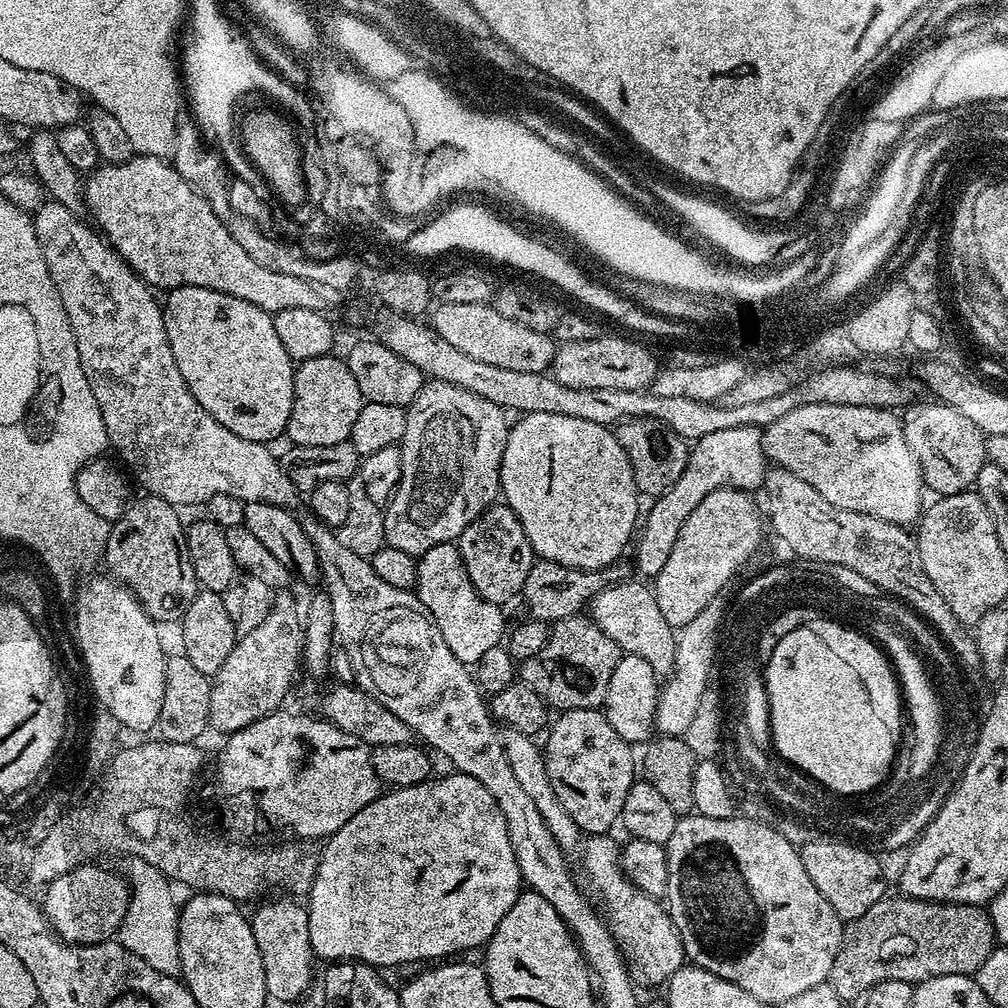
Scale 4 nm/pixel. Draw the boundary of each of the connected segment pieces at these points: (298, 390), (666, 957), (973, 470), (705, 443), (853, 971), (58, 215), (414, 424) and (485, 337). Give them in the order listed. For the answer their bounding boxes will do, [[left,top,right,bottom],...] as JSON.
[[287,354,366,450],[578,834,686,985],[901,402,988,496],[636,424,766,578],[828,894,998,1002],[32,198,298,506],[382,379,510,558],[430,302,558,372]]

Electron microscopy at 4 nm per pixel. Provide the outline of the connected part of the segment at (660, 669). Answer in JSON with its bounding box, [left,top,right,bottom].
[590,579,677,678]

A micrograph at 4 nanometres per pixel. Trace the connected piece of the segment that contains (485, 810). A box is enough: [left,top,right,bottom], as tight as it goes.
[306,771,522,966]

